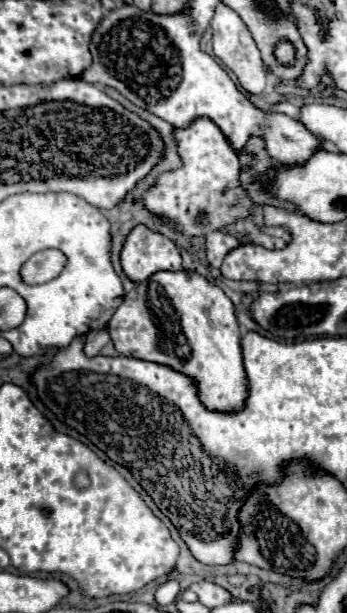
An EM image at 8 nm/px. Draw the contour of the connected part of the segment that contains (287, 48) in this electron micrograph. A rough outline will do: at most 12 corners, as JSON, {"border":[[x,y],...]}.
{"border":[[288,42],[276,46],[280,62],[294,62],[294,48]]}

